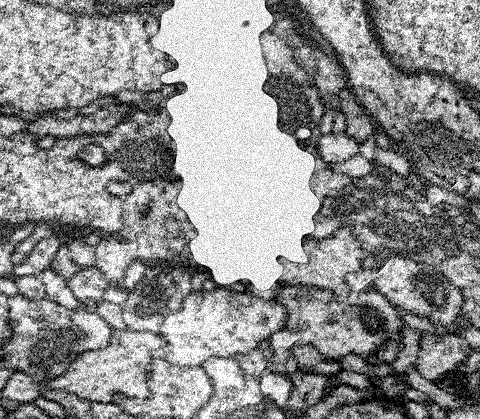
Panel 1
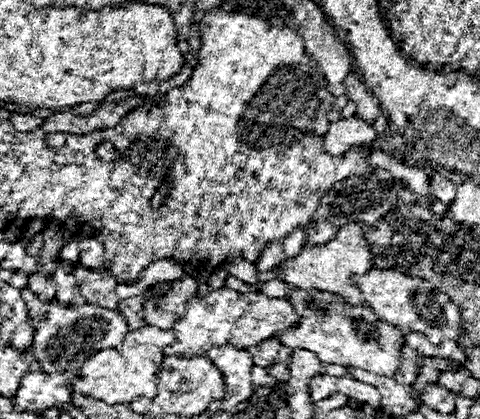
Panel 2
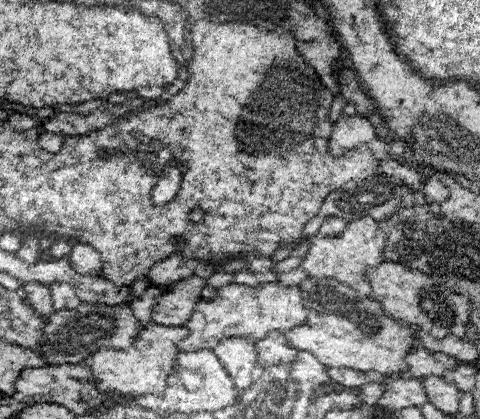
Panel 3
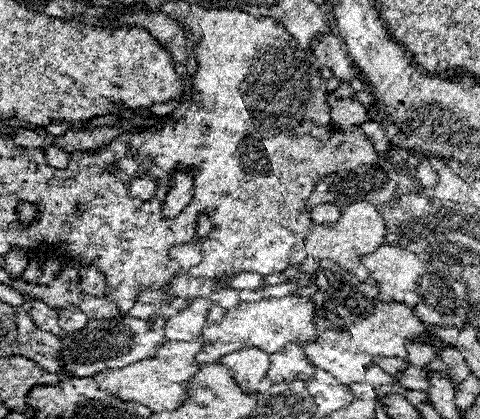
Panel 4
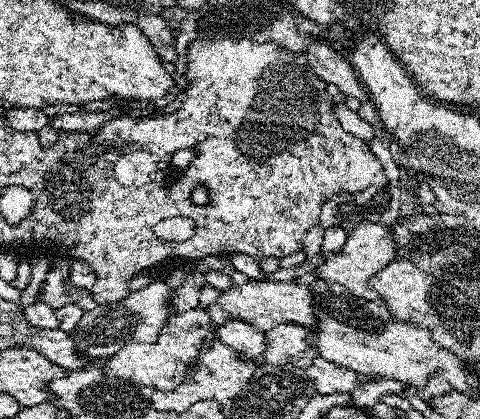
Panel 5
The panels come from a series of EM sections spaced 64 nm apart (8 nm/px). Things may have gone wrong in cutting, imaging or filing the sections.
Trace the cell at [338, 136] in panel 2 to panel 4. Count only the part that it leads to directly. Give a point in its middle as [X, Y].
[345, 112]

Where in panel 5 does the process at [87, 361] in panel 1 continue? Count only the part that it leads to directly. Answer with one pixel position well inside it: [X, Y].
[164, 365]

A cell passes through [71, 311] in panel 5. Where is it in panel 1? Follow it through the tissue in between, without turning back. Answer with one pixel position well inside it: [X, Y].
[57, 287]

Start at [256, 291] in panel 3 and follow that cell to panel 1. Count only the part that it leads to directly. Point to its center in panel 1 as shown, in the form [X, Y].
[220, 323]

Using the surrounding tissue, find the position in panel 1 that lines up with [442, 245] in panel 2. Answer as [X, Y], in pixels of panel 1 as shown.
[450, 235]

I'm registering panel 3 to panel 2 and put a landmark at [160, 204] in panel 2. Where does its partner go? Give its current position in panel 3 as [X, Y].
[161, 202]

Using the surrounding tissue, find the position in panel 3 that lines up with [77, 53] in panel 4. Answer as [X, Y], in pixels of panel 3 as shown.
[70, 37]

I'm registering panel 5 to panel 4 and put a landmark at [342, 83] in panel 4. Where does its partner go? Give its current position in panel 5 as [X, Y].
[349, 99]

